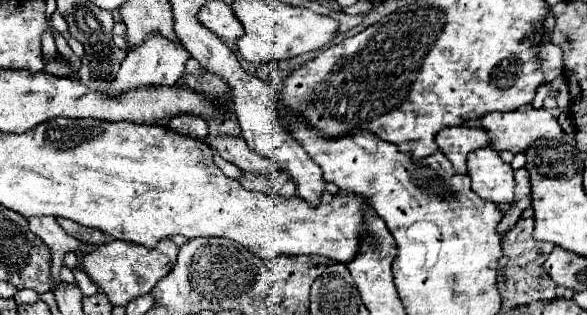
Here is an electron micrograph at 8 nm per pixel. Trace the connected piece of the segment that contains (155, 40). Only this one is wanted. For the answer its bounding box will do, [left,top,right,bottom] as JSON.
[106,32,188,96]

